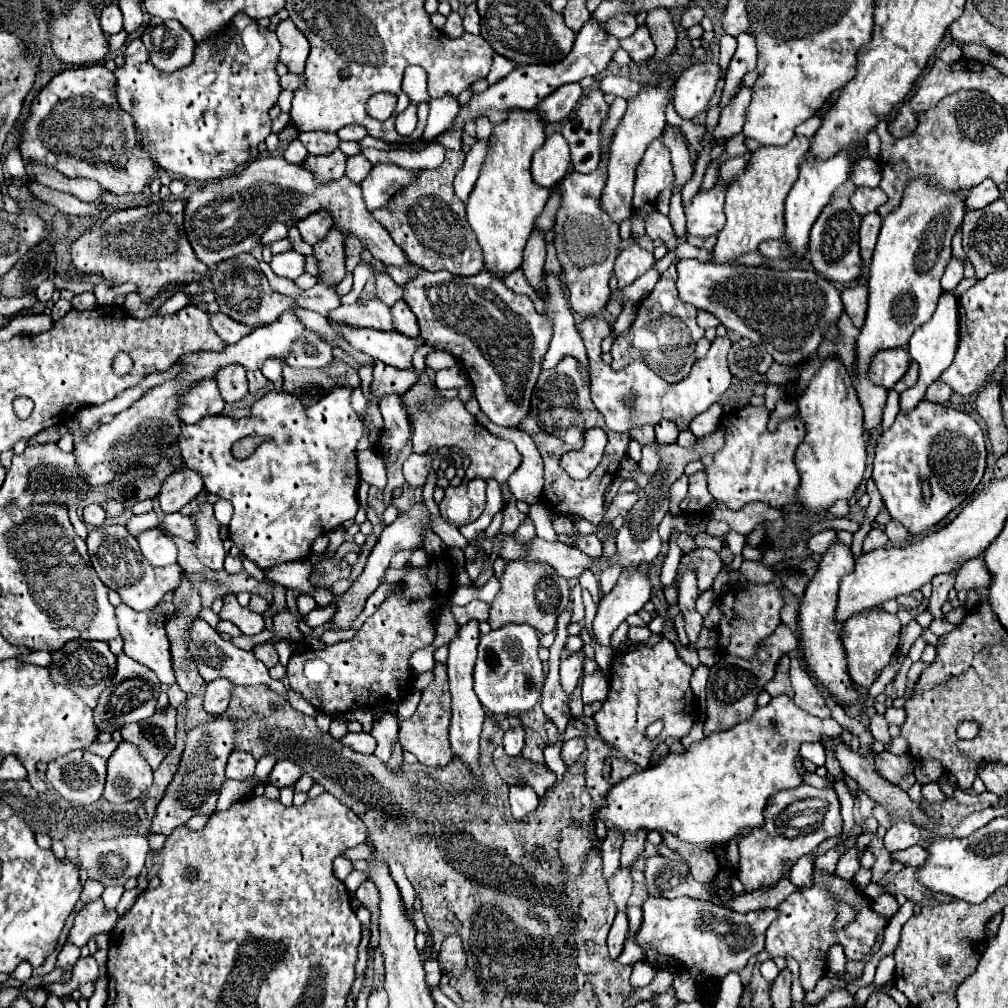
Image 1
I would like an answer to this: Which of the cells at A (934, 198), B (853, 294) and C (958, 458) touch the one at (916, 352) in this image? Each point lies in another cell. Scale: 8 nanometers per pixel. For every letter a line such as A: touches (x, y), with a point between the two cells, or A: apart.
A: touches (927, 321)
B: apart
C: touches (913, 407)

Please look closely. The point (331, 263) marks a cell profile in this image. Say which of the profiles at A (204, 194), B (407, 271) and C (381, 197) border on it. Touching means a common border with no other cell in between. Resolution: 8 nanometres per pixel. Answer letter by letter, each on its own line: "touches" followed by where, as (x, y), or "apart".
A: touches (338, 230)
B: apart
C: apart

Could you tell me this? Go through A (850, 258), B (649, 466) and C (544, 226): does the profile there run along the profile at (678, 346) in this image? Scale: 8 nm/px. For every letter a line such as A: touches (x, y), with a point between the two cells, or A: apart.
A: apart
B: apart
C: apart

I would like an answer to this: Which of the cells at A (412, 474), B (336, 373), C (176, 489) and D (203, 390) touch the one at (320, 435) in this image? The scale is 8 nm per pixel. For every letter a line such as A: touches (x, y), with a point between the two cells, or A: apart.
A: apart
B: touches (319, 399)
C: touches (197, 473)
D: touches (201, 419)

